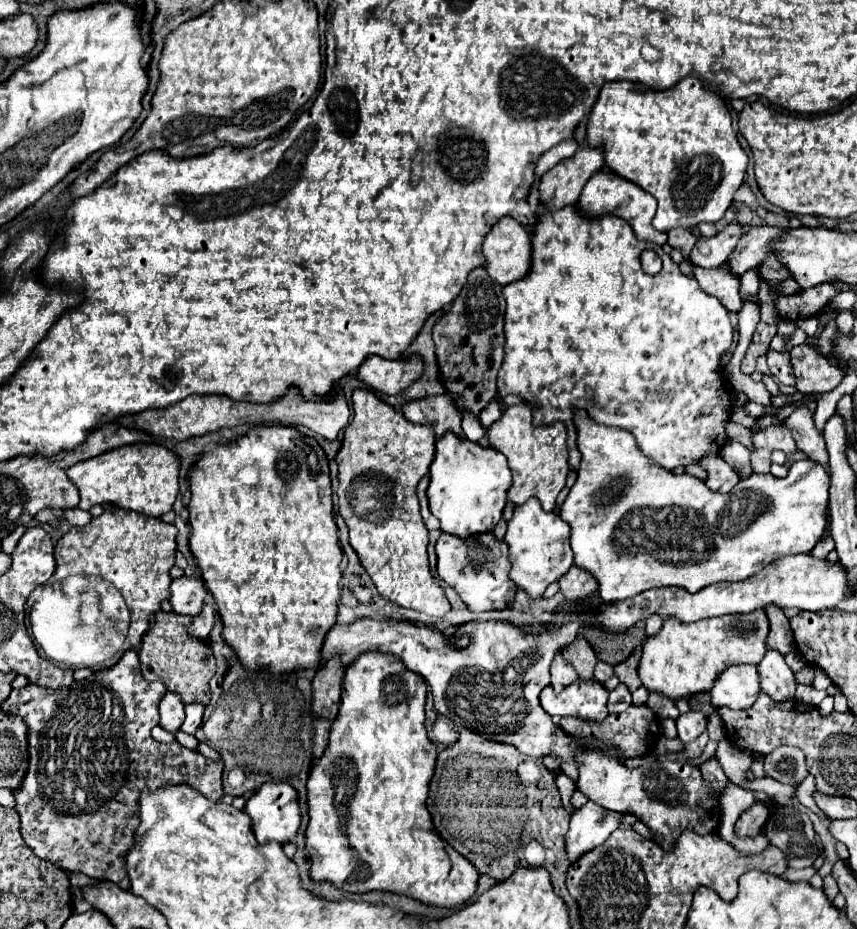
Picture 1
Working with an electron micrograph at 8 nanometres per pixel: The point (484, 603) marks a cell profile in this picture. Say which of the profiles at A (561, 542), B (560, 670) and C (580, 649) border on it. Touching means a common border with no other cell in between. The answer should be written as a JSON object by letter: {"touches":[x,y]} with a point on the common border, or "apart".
{"A":{"touches":[510,563]},"B":"apart","C":"apart"}

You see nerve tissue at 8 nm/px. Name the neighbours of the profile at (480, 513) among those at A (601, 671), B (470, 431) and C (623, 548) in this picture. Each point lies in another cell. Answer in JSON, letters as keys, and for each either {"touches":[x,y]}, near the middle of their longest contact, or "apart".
{"A":"apart","B":{"touches":[469,439]},"C":"apart"}

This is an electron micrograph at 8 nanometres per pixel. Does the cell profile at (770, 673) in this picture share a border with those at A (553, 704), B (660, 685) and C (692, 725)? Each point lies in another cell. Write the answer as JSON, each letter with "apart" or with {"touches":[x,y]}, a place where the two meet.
{"A":"apart","B":{"touches":[762,657]},"C":"apart"}

